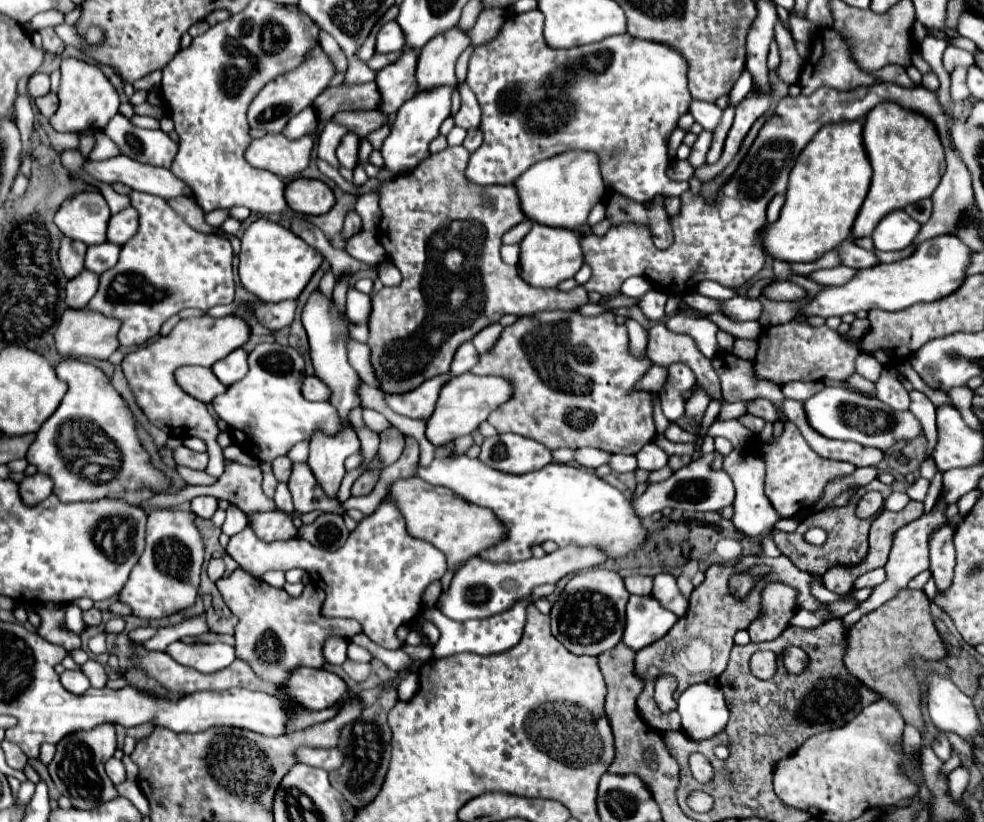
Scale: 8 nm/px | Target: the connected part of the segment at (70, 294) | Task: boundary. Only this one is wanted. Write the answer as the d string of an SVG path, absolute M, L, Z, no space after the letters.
M83 271L77 277L73 277L67 283L67 297L65 297L67 307L83 309L89 303L89 299L95 295L97 285L99 285L99 277L95 273Z

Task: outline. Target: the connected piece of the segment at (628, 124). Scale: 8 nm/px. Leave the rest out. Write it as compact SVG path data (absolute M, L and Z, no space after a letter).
M535 9L511 15L495 39L473 49L467 83L475 91L483 113L479 125L483 131L483 143L471 155L465 169L467 181L475 185L513 185L533 163L581 149L599 157L605 187L633 201L651 201L655 195L679 197L689 187L687 183L671 181L665 175L669 163L667 139L677 127L679 117L689 111L691 103L687 89L687 63L671 47L633 39L623 33L583 47L553 49L543 39L543 17L541 11Z

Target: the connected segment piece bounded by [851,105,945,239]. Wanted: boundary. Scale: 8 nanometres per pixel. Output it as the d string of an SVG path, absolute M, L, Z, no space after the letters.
M877 105L863 123L863 145L873 167L871 189L861 205L861 211L851 229L853 239L873 233L875 225L891 211L905 209L911 203L931 197L941 173L945 173L945 155L937 131L925 117L909 113L899 105Z

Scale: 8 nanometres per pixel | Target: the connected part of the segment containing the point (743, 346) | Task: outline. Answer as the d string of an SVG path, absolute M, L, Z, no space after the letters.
M736 339L734 342L733 354L745 360L754 360L758 344L756 341Z

